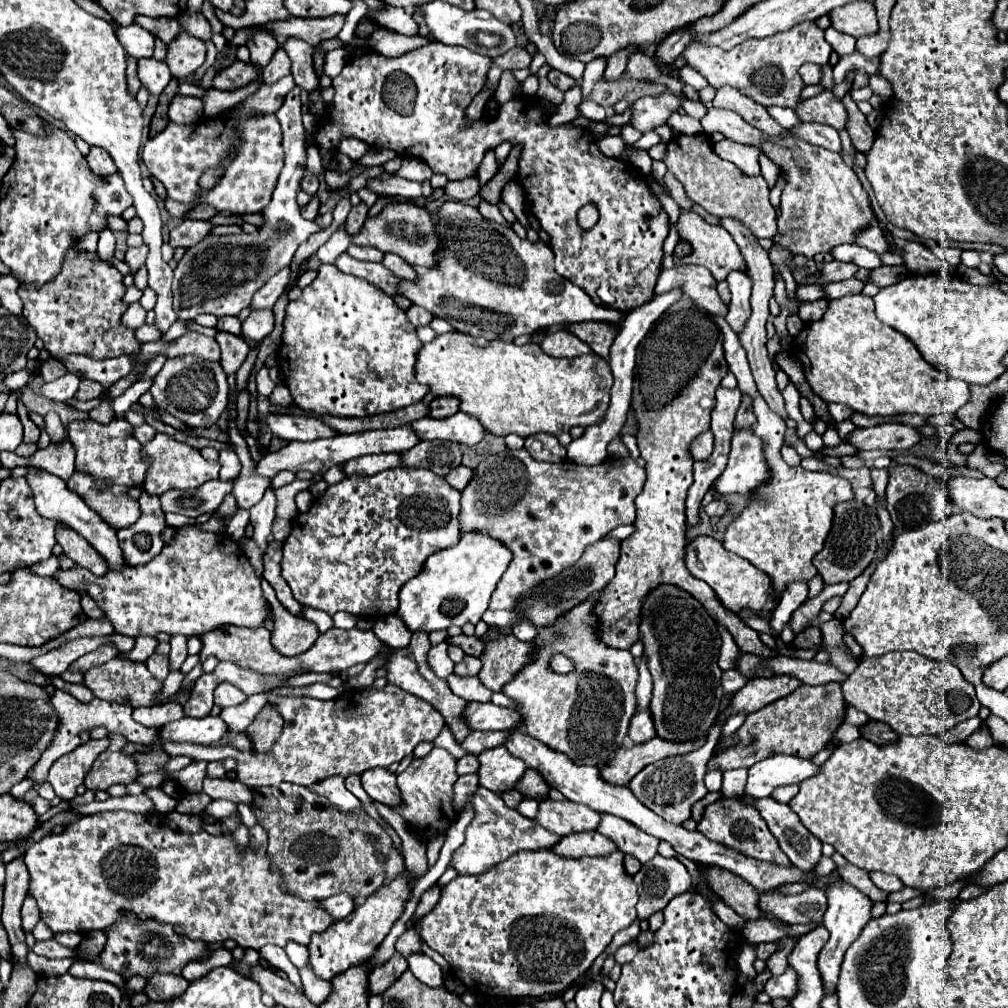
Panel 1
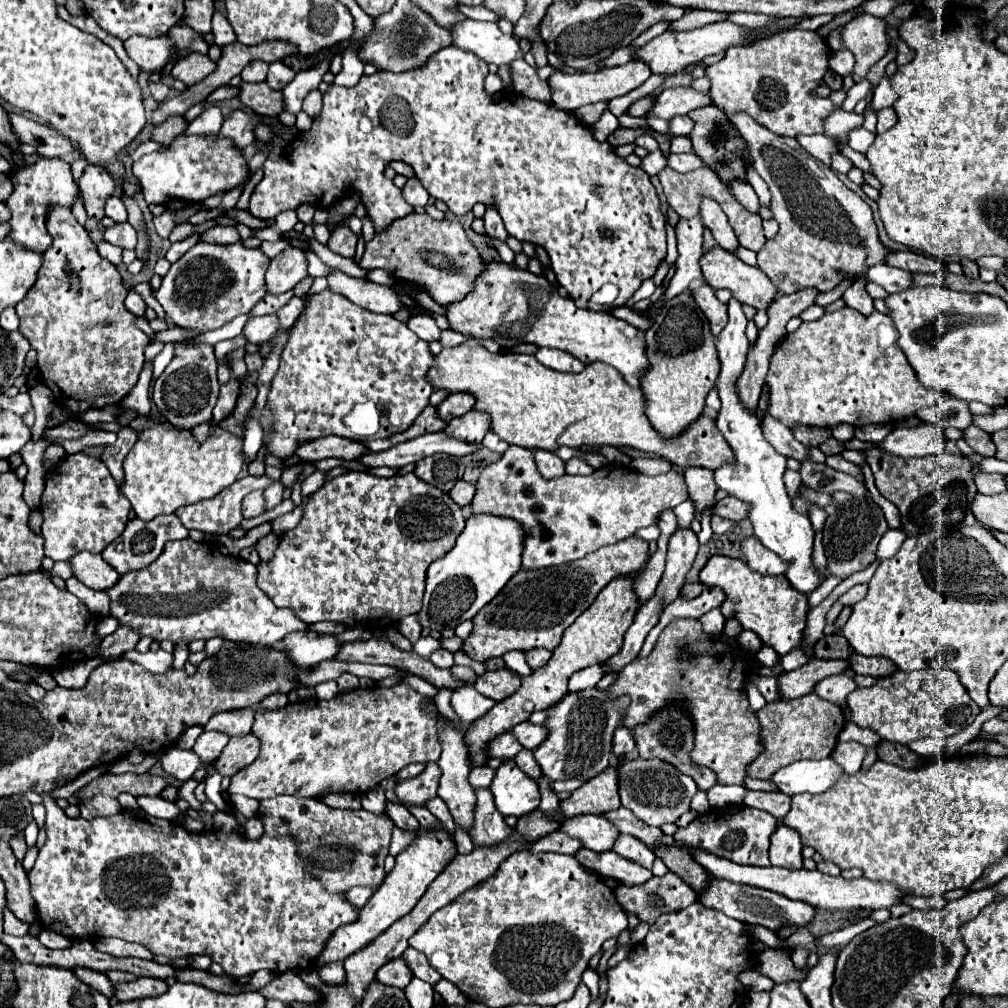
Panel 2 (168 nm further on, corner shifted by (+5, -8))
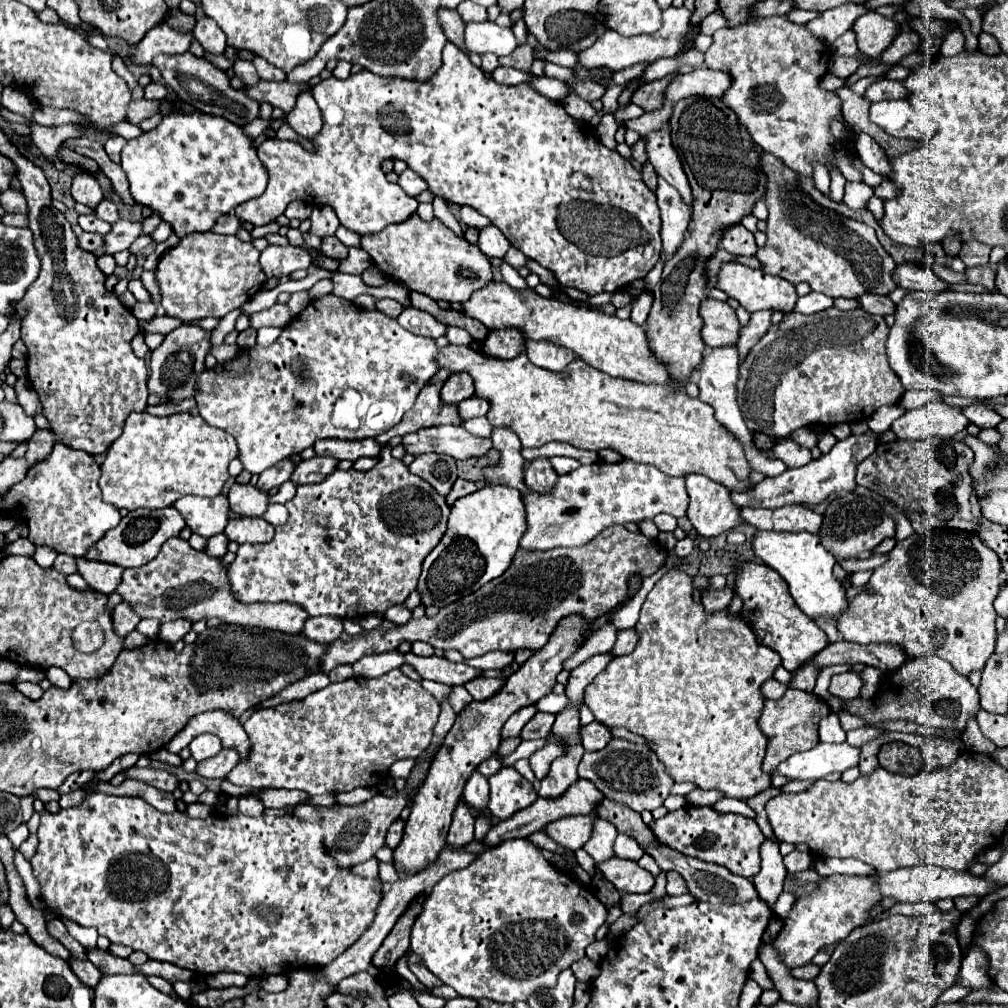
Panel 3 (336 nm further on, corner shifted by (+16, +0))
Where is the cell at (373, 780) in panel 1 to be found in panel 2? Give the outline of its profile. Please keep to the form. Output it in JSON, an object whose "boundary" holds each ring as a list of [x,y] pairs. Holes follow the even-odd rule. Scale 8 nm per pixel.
{"boundary":[[[387,803],[387,815],[391,815],[393,823],[403,831],[417,831],[419,829],[419,821],[407,811],[405,805]]]}

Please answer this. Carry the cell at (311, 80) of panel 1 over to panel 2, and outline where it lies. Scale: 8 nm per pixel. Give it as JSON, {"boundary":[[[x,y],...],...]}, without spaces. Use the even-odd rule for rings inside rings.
{"boundary":[[[311,91],[305,101],[303,101],[303,111],[311,117],[317,119],[321,113],[321,91]]]}

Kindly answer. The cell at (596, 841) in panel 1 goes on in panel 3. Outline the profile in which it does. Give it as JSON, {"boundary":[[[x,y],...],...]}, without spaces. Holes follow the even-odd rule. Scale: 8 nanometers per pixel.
{"boundary":[[[612,857],[606,859],[604,863],[598,863],[596,867],[610,883],[614,883],[618,891],[648,893],[654,885],[654,877],[632,859]]]}

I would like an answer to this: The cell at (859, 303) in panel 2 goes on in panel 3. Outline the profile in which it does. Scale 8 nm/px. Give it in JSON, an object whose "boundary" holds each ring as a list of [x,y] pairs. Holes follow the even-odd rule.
{"boundary":[[[868,293],[868,295],[856,297],[856,301],[860,303],[860,309],[874,313],[874,315],[888,315],[888,313],[894,313],[894,309],[896,309],[896,305],[886,295]]]}

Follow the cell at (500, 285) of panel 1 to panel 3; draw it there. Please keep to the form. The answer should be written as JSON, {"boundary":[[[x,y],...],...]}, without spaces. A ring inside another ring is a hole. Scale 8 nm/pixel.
{"boundary":[[[492,281],[488,287],[474,291],[468,303],[462,303],[462,311],[484,323],[488,329],[510,329],[516,327],[526,339],[550,339],[558,347],[574,351],[582,361],[608,373],[610,377],[622,377],[638,383],[668,383],[666,367],[654,359],[644,327],[634,325],[630,319],[606,315],[598,309],[586,309],[562,303],[558,299],[546,299],[534,289],[514,289],[504,281]]]}

